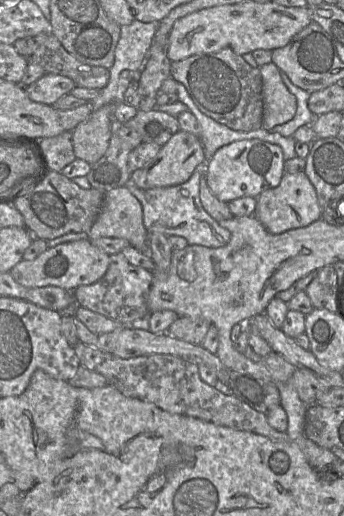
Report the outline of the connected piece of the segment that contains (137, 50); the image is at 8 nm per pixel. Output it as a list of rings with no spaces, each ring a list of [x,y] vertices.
[[[133,21],[121,26],[120,38],[115,48],[114,64],[110,71],[108,84],[100,90],[91,103],[93,111],[113,102],[117,97],[118,82],[123,70],[137,71],[142,65],[157,31],[159,22]]]

